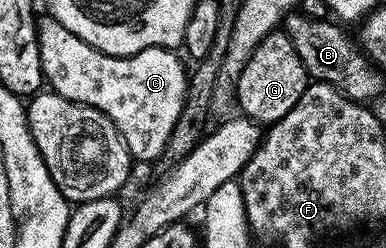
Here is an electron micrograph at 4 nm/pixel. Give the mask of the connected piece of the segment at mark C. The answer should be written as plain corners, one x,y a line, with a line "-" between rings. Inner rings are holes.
54,18
37,24
41,66
50,91
105,113
136,161
159,159
185,106
188,69
174,51
146,48
132,56
110,56
77,38

